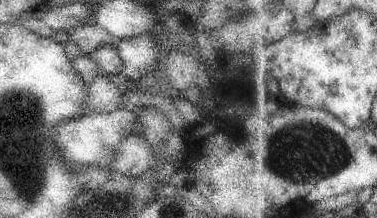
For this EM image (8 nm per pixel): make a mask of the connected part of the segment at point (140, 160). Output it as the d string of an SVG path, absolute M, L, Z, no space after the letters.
M136 133L128 135L118 147L114 163L111 167L113 171L137 178L146 173L154 163L154 153L148 140Z

